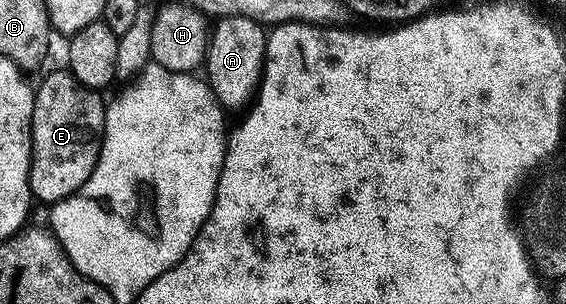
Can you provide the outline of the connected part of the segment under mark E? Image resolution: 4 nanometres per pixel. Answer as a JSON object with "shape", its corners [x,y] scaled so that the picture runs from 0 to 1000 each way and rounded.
{"shape":[[[106,224],[83,243],[60,286],[62,339],[55,398],[55,563],[51,618],[55,648],[64,668],[95,671],[110,651],[122,648],[164,566],[175,523],[175,487],[182,477],[182,401],[189,388],[186,336],[175,326],[170,299],[143,280],[117,227]]]}

